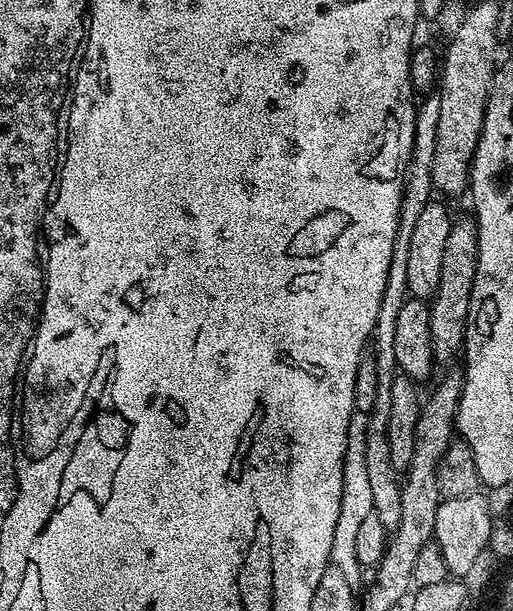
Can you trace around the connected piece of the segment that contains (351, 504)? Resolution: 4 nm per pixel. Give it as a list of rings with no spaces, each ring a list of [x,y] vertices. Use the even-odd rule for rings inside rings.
[[[354,411],[348,422],[347,448],[344,454],[343,488],[340,490],[340,506],[335,533],[331,540],[330,565],[340,572],[341,576],[352,585],[358,585],[363,573],[363,567],[359,563],[355,549],[356,535],[365,516],[373,513],[371,485],[368,484],[366,462],[364,461],[364,447],[366,445],[366,428],[368,415],[364,412]]]

